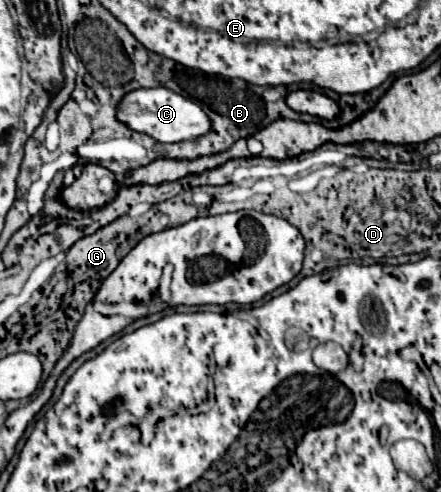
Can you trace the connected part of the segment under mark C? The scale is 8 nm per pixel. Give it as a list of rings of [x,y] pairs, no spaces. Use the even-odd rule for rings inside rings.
[[[139,88],[135,92],[129,92],[123,100],[123,106],[119,108],[119,120],[123,120],[131,130],[149,134],[157,142],[171,144],[171,142],[183,142],[183,140],[195,140],[199,136],[205,136],[211,132],[211,120],[203,112],[199,104],[193,100],[169,90],[169,88]]]

